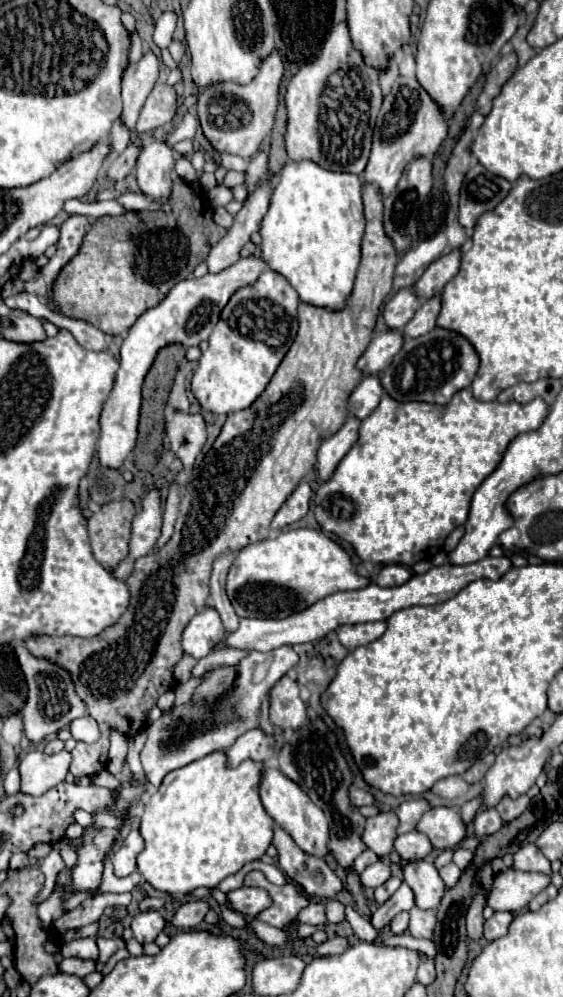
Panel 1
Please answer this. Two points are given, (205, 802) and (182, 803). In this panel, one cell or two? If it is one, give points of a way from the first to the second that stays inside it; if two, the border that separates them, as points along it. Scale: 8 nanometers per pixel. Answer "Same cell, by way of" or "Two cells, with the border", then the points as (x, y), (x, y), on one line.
Same cell, by way of (193, 805)

